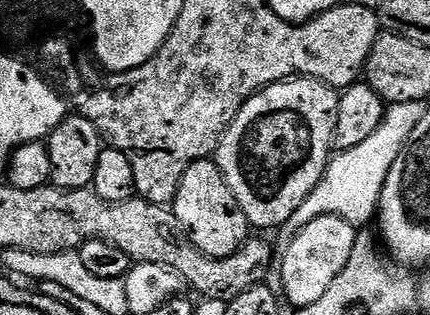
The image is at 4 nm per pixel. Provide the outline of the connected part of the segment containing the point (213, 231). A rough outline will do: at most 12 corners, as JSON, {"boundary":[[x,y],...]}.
{"boundary":[[212,158],[183,173],[171,210],[212,259],[251,228]]}

